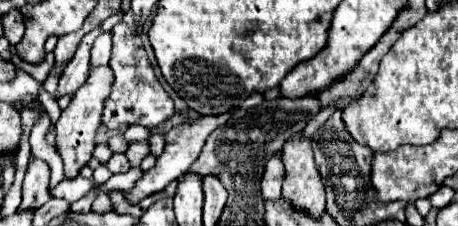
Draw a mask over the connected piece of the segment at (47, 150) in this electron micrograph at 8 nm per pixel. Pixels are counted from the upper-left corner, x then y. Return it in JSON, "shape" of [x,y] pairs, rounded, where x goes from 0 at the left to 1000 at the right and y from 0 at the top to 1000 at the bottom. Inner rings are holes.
{"shape":[[[96,504],[96,513],[76,544],[63,606],[63,633],[72,690],[96,708],[109,735],[109,814],[122,823],[122,814],[142,788],[140,739],[135,699],[122,655],[109,637],[100,637],[100,619],[96,619],[96,602],[100,602],[100,584],[105,584],[105,558],[109,558],[109,531],[105,531],[105,513]]]}

